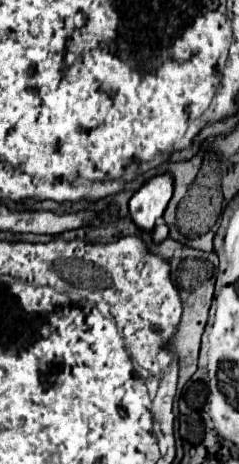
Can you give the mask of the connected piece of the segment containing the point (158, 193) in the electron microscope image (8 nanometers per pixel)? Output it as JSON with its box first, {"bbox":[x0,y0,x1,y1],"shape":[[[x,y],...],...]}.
{"bbox":[130,175,172,231],"shape":[[[158,175],[146,181],[130,199],[130,217],[138,225],[138,229],[151,231],[156,227],[156,219],[160,219],[168,207],[172,197],[172,177]]]}

